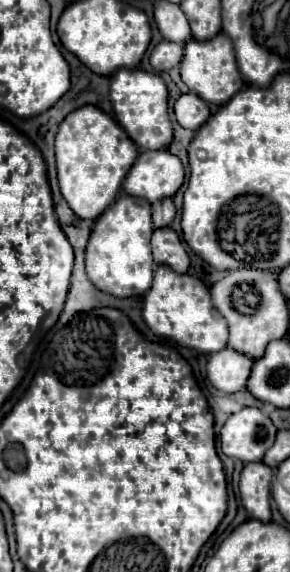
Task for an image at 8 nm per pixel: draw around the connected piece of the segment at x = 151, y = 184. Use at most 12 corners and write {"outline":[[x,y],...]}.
{"outline":[[168,149],[142,151],[122,189],[150,203],[184,183]]}

